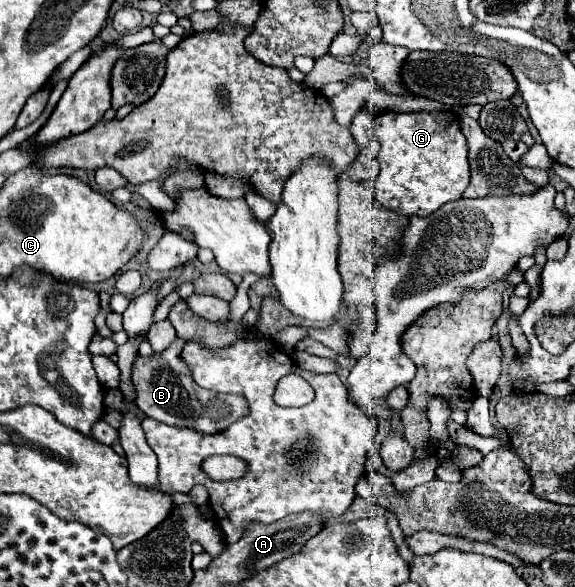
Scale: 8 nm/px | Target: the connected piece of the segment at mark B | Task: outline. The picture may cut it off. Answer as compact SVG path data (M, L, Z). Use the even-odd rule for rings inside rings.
M176 340L168 350L152 354L152 356L136 356L134 370L132 370L132 382L136 388L136 406L154 420L160 420L164 424L172 424L176 428L190 428L196 432L206 434L218 434L224 428L228 428L238 416L248 412L246 400L242 396L232 394L216 394L206 392L206 404L198 398L200 386L192 382L192 372L188 370L188 364L184 364L180 352L182 352L184 340Z

